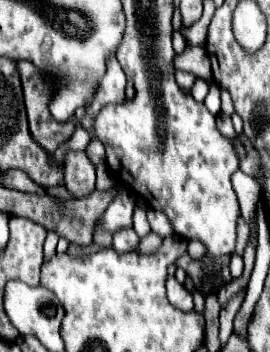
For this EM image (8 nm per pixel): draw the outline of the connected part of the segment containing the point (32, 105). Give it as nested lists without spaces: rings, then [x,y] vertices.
[[[20,60],[18,72],[24,90],[30,132],[44,150],[54,152],[62,142],[66,142],[72,136],[76,120],[72,118],[64,124],[52,120],[52,114],[48,112],[48,84],[44,84],[40,76],[36,76],[36,68],[32,68],[30,62]]]

